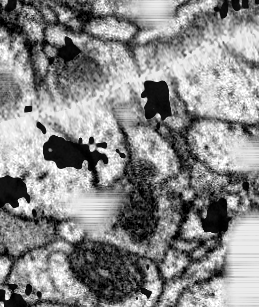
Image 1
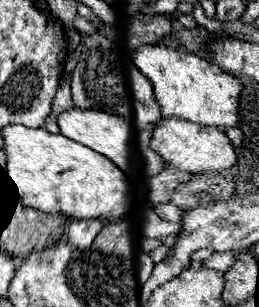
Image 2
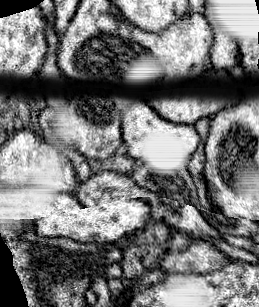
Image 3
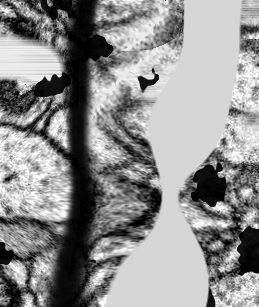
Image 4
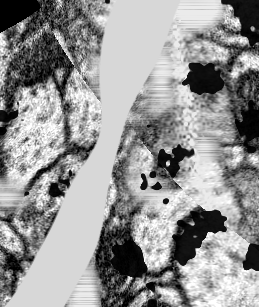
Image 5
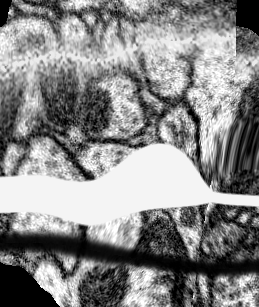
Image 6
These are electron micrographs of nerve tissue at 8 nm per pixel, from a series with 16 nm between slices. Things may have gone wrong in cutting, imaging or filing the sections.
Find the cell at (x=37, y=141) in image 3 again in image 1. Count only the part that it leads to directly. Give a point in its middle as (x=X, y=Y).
(x=226, y=149)

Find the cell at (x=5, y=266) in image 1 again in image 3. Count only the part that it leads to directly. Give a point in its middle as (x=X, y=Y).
(x=223, y=53)

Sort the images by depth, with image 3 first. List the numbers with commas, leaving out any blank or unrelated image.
3, 6, 2, 5, 4, 1

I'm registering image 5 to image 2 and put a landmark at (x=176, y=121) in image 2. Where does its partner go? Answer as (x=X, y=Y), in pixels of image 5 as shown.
(x=70, y=136)

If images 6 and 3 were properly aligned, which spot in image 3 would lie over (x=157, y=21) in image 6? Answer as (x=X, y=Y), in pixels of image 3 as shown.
(x=5, y=109)

